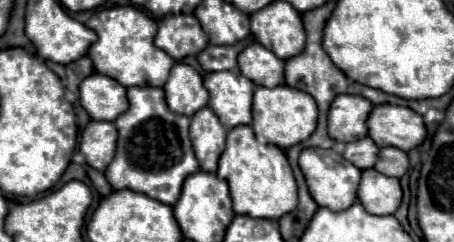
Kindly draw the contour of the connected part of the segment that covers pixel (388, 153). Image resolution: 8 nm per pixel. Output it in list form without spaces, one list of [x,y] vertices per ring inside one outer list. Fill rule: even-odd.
[[[383,147],[379,151],[379,159],[375,163],[375,169],[387,177],[403,177],[409,169],[407,153],[395,147]]]

